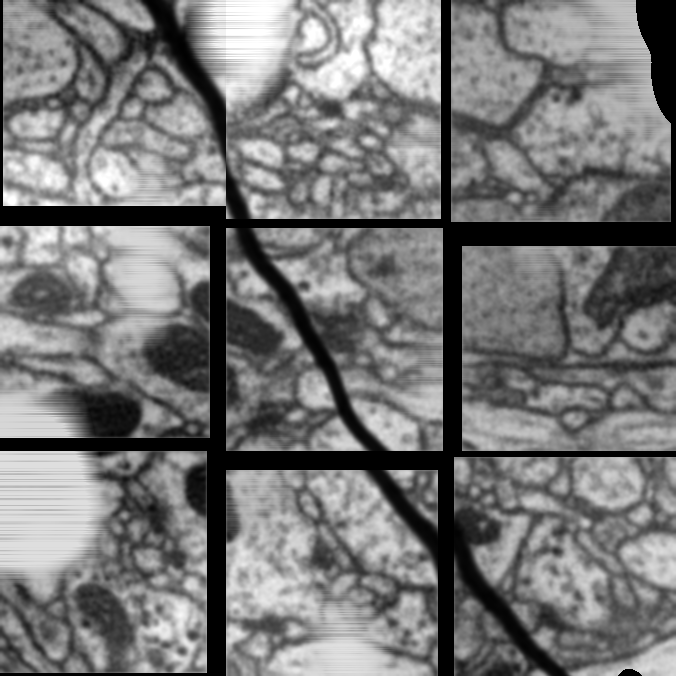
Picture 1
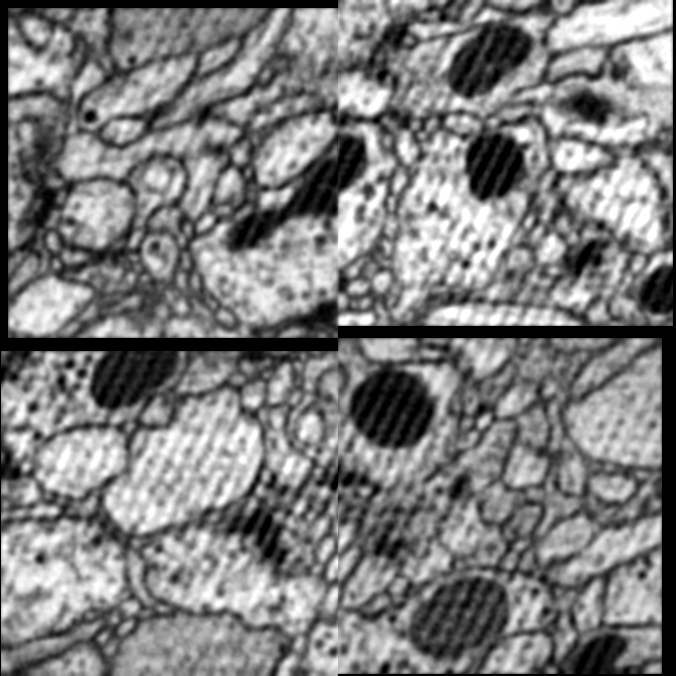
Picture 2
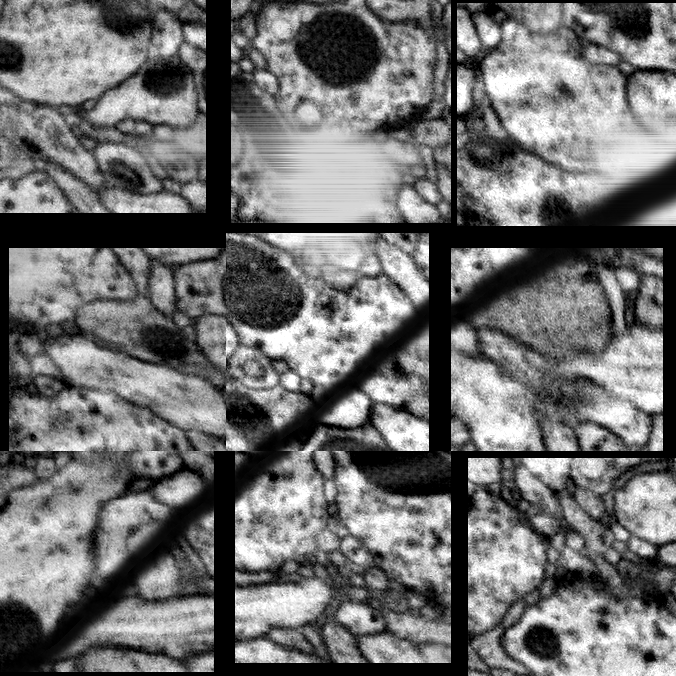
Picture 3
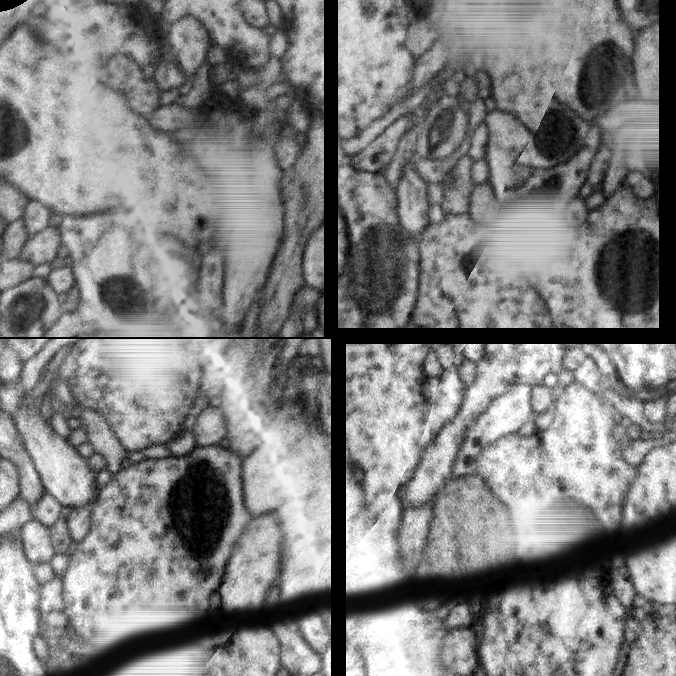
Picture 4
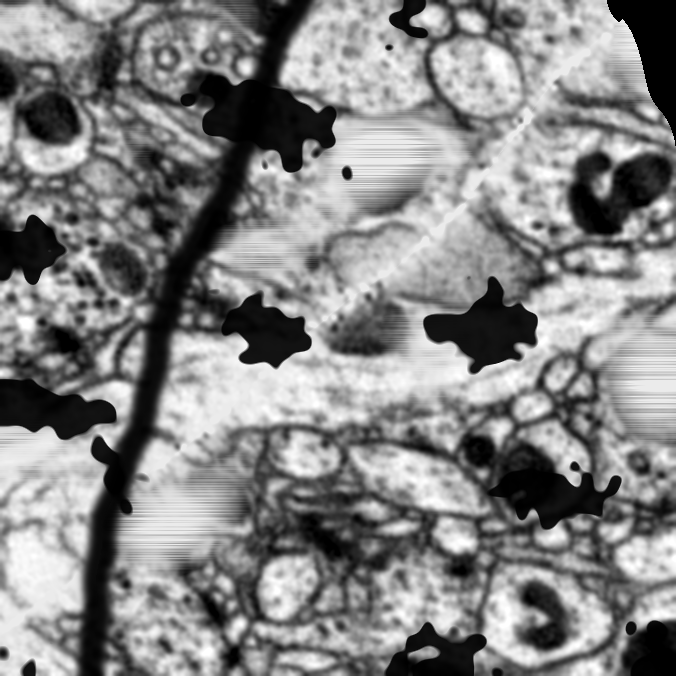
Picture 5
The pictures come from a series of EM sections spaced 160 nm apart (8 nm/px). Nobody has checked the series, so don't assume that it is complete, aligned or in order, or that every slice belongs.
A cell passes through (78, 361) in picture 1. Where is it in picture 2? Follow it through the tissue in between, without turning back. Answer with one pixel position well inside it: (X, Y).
(590, 60)

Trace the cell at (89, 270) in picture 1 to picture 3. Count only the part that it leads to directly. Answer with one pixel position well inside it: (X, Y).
(83, 199)

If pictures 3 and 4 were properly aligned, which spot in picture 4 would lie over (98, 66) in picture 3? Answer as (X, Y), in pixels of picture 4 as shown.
(531, 94)

